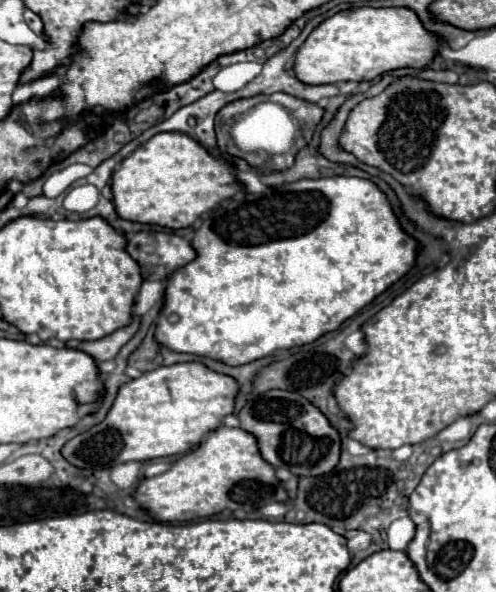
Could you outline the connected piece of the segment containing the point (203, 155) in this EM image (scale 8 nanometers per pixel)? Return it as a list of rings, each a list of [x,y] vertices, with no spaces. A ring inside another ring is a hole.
[[[161,132],[127,156],[111,178],[113,204],[121,218],[179,230],[191,226],[203,212],[241,192],[229,166],[213,158],[195,138],[181,132]]]

